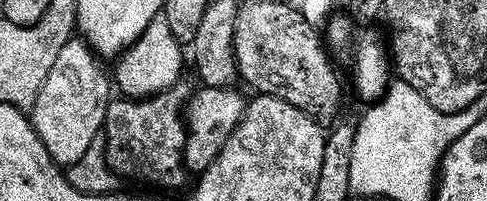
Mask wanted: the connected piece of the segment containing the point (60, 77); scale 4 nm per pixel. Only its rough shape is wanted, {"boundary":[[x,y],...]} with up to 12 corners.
{"boundary":[[68,40],[29,119],[60,166],[100,135],[111,80]]}

